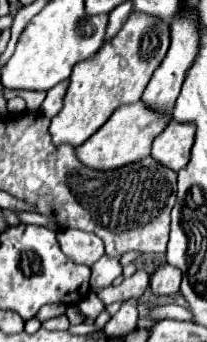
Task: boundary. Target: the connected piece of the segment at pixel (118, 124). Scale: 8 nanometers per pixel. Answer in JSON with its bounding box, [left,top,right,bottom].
[77,100,171,170]

